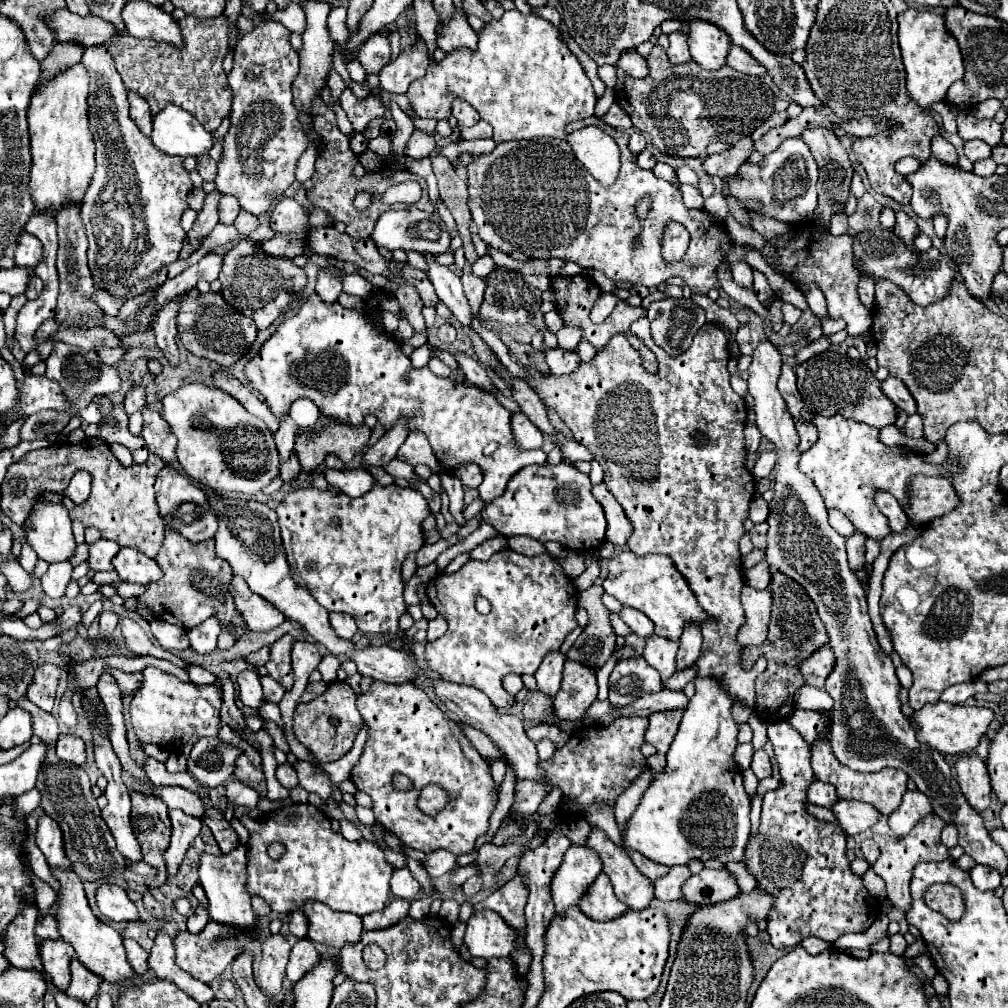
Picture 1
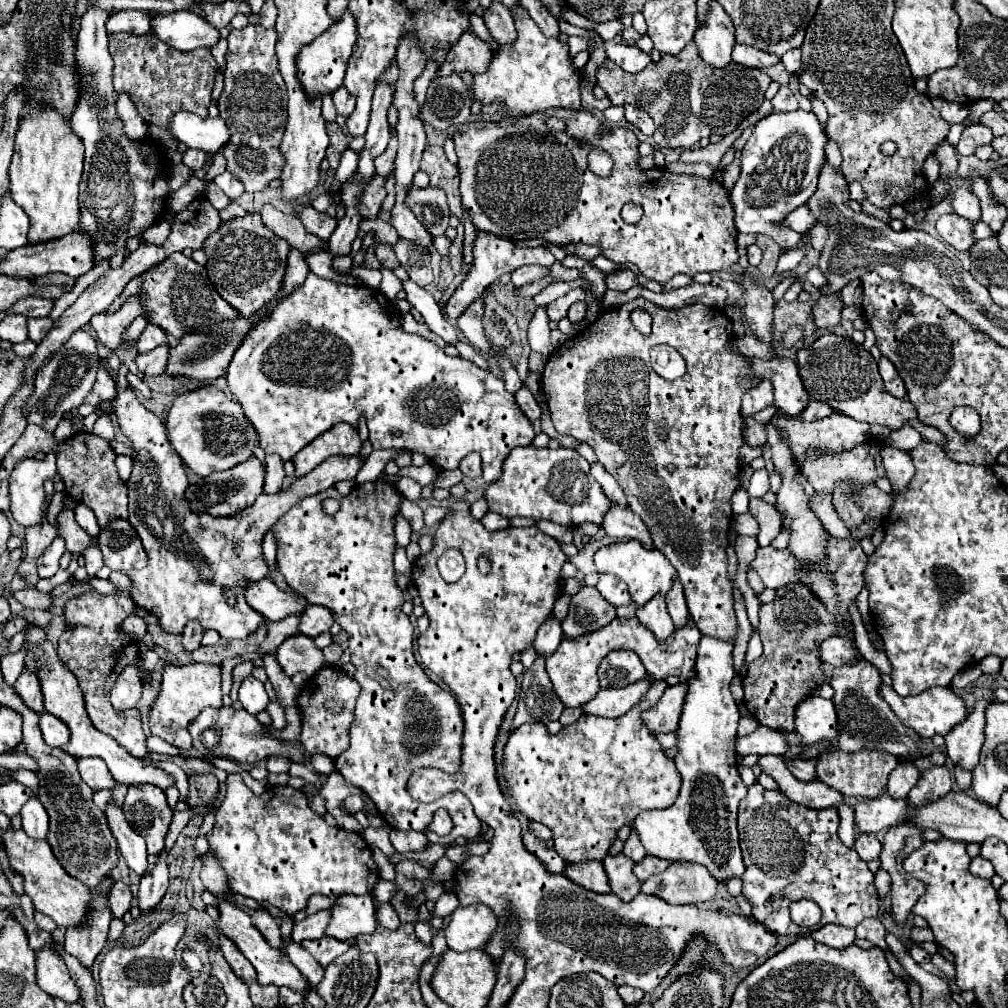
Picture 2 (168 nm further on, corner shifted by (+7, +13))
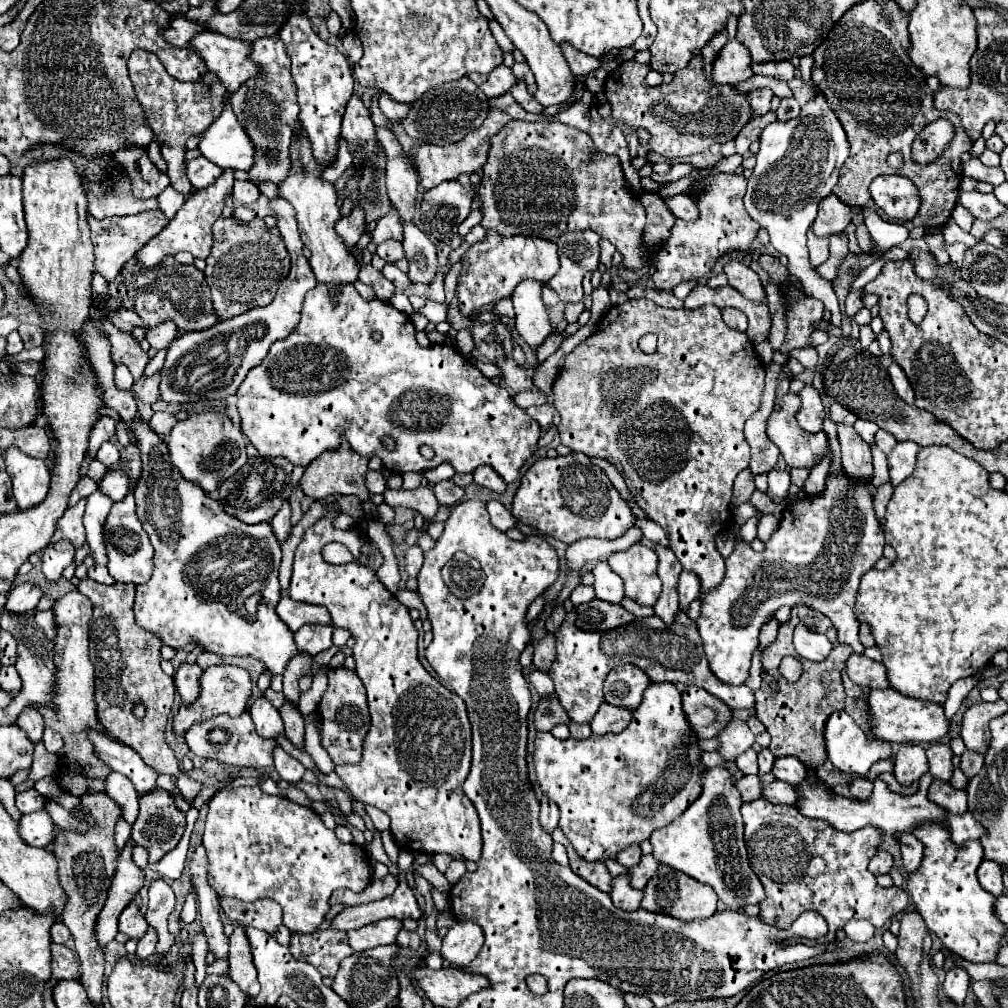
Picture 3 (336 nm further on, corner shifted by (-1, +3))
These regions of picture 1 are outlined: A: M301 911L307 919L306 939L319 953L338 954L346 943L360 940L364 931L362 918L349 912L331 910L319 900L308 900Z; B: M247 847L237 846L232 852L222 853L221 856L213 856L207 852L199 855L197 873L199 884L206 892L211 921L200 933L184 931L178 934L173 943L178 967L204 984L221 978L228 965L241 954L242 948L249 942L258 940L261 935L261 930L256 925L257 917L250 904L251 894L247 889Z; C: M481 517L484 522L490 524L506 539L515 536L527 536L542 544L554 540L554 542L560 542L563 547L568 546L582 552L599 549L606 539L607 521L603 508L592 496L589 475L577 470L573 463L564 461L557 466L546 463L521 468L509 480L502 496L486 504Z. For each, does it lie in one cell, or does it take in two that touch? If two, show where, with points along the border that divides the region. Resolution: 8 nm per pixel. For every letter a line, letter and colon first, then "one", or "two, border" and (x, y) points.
A: one
B: two, border (211, 920), (214, 919), (243, 928), (255, 925)
C: one

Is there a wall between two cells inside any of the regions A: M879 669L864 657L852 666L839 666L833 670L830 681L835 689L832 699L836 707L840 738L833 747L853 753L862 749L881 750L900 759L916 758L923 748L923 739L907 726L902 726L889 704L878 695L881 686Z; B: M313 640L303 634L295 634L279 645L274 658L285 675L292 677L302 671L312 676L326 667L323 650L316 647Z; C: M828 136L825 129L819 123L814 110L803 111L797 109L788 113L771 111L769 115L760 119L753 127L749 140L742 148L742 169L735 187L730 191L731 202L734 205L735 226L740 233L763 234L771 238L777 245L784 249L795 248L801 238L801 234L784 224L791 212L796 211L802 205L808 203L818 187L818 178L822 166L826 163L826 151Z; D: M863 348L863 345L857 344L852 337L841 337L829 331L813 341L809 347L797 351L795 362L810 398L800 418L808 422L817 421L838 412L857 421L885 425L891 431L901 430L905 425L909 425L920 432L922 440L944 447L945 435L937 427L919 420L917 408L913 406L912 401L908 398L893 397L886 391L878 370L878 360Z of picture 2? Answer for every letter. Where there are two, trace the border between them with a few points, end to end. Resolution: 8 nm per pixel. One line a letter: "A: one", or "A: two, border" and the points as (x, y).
A: one
B: one
C: one
D: two, border (810, 400), (815, 399), (826, 402), (836, 411)

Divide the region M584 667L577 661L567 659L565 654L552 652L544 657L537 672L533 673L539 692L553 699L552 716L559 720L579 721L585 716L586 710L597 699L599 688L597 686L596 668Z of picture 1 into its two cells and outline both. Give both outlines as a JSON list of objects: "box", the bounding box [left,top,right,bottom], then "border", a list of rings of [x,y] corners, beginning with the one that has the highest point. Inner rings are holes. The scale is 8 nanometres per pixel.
[{"box":[533,652,567,699],"border":[[[552,652],[544,657],[537,672],[533,673],[539,692],[554,699],[556,693],[560,691],[563,676],[564,663],[567,656],[559,652]]]},{"box":[553,661,599,721],"border":[[[565,661],[560,691],[553,699],[554,718],[579,721],[585,716],[599,691],[596,668],[590,669],[590,665],[584,667],[577,661]]]}]

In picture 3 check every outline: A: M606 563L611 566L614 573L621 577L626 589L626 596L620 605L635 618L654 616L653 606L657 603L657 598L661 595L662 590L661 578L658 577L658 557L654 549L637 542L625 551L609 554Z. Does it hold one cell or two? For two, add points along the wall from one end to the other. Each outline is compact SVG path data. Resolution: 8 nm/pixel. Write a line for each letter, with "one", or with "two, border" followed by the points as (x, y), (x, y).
A: two, border (626, 597), (641, 605), (652, 607)

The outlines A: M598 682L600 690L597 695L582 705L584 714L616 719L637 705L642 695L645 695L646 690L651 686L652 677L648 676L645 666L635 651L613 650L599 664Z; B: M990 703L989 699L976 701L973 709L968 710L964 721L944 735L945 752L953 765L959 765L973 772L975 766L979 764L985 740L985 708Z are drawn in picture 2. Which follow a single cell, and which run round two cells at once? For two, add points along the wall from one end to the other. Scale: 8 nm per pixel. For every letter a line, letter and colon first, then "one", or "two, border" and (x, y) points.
A: two, border (648, 676), (623, 687), (600, 688)
B: one

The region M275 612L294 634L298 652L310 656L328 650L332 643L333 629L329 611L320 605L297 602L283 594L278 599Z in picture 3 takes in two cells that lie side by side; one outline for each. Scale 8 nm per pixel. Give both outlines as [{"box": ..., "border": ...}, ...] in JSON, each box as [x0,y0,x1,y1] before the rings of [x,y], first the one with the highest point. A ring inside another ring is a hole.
[{"box":[275,594,332,634],"border":[[[287,594],[278,599],[275,612],[293,634],[305,624],[332,624],[330,613],[324,607],[294,601]]]},{"box":[294,624,334,656],"border":[[[332,624],[330,625],[302,625],[294,634],[294,640],[298,652],[304,652],[310,656],[316,656],[317,653],[328,650],[334,645]]]}]

